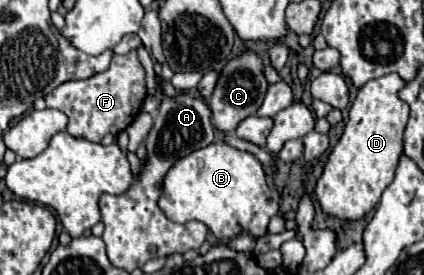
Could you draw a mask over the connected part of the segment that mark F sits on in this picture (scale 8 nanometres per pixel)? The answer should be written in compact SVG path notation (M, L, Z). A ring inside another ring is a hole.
M132 49L126 55L114 55L110 67L102 73L96 73L88 79L66 81L58 85L52 93L46 95L46 105L58 109L68 117L68 133L86 137L88 141L102 141L106 133L118 135L124 131L134 117L140 113L146 97L146 73L144 67Z

